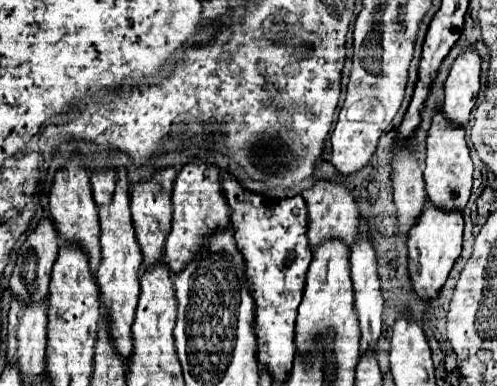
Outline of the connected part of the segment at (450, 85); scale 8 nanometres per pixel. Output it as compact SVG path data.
M465 49L457 55L451 65L449 77L445 81L445 115L457 123L465 125L469 113L475 105L475 99L481 89L481 57L475 49Z

